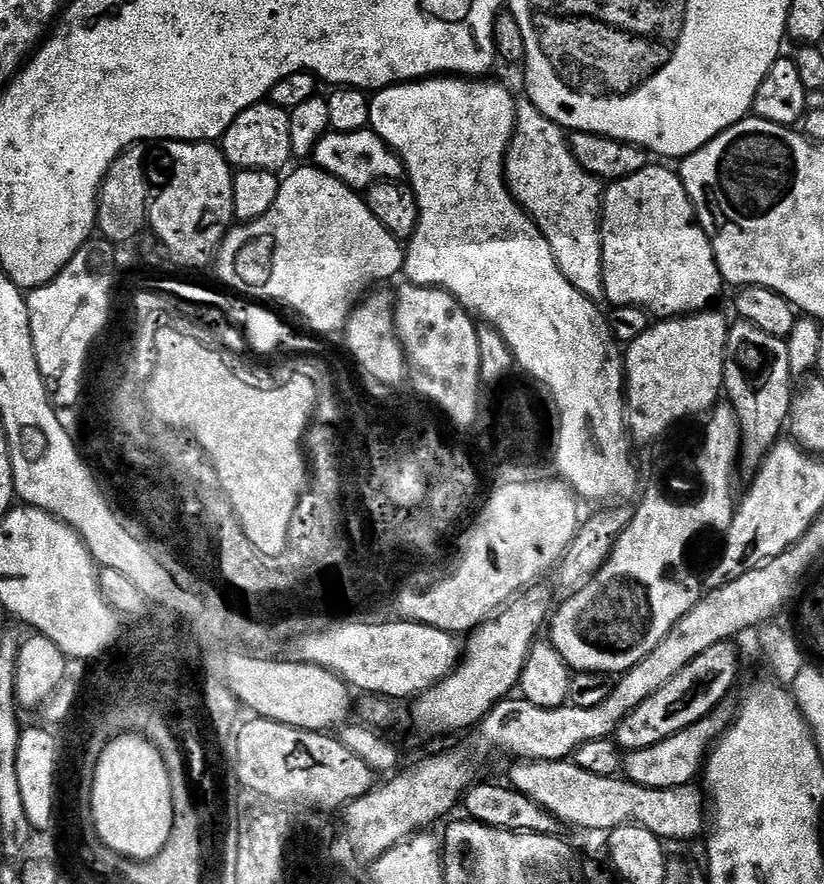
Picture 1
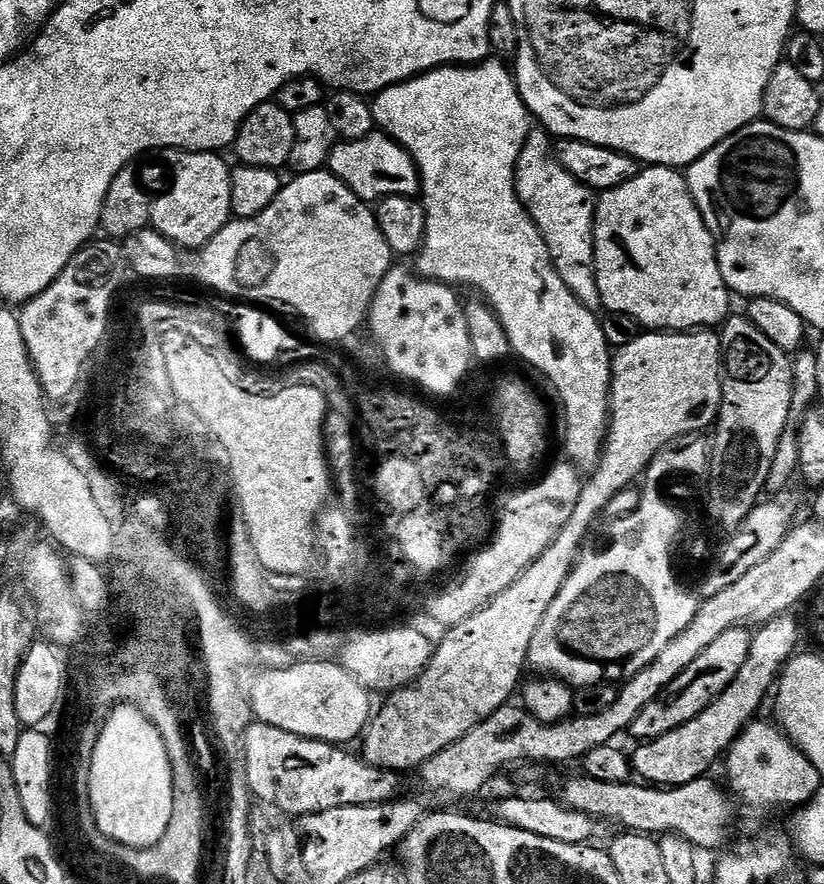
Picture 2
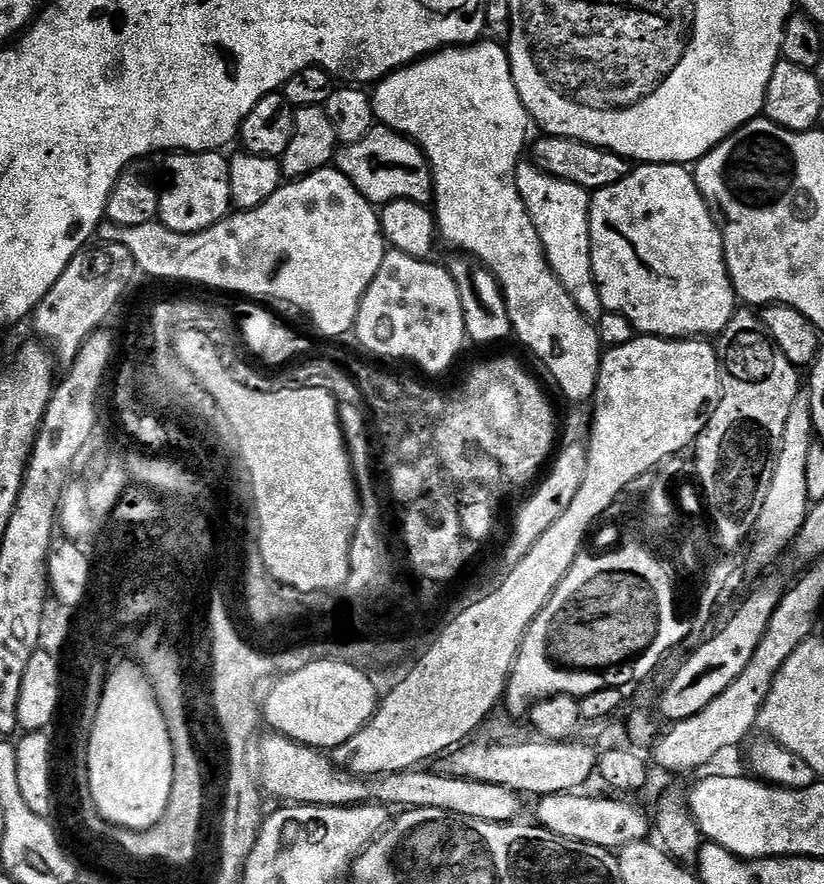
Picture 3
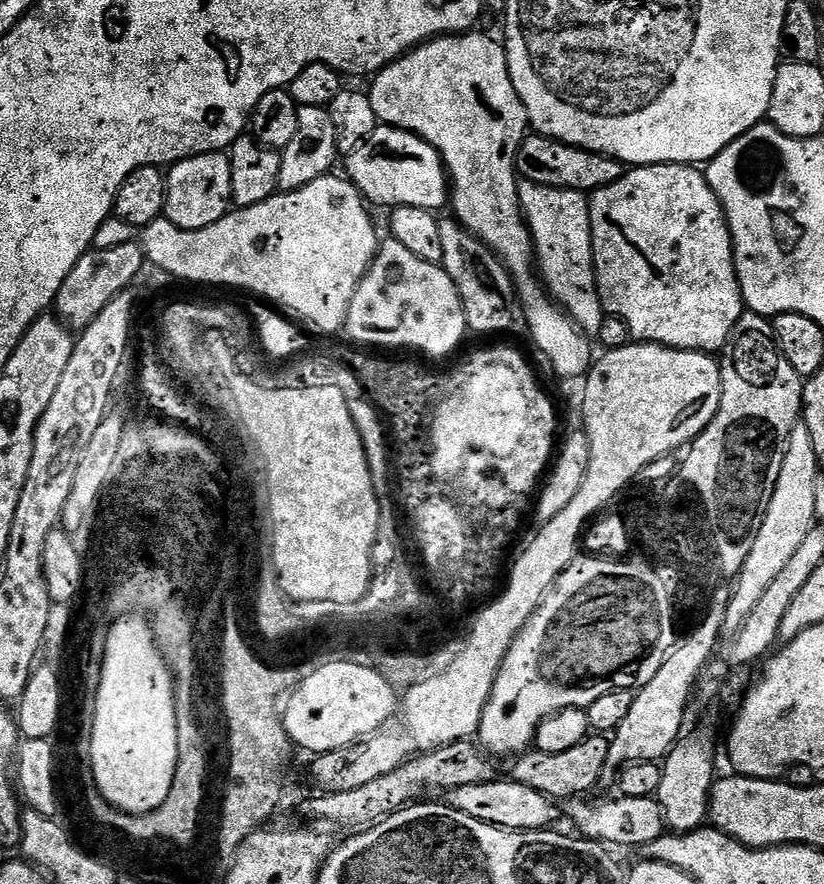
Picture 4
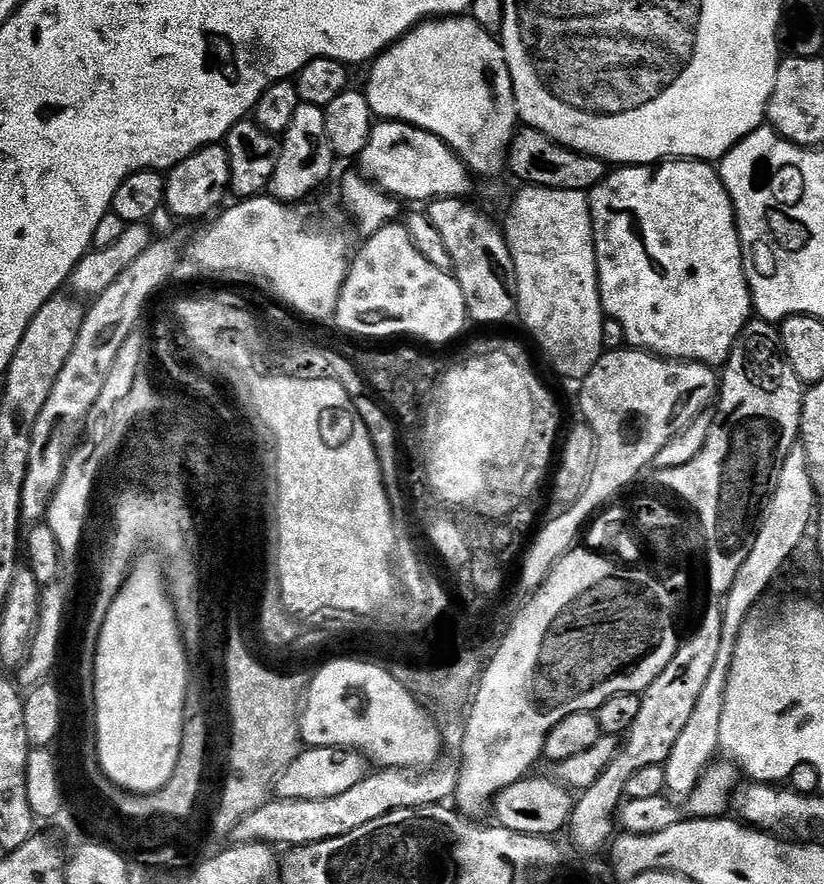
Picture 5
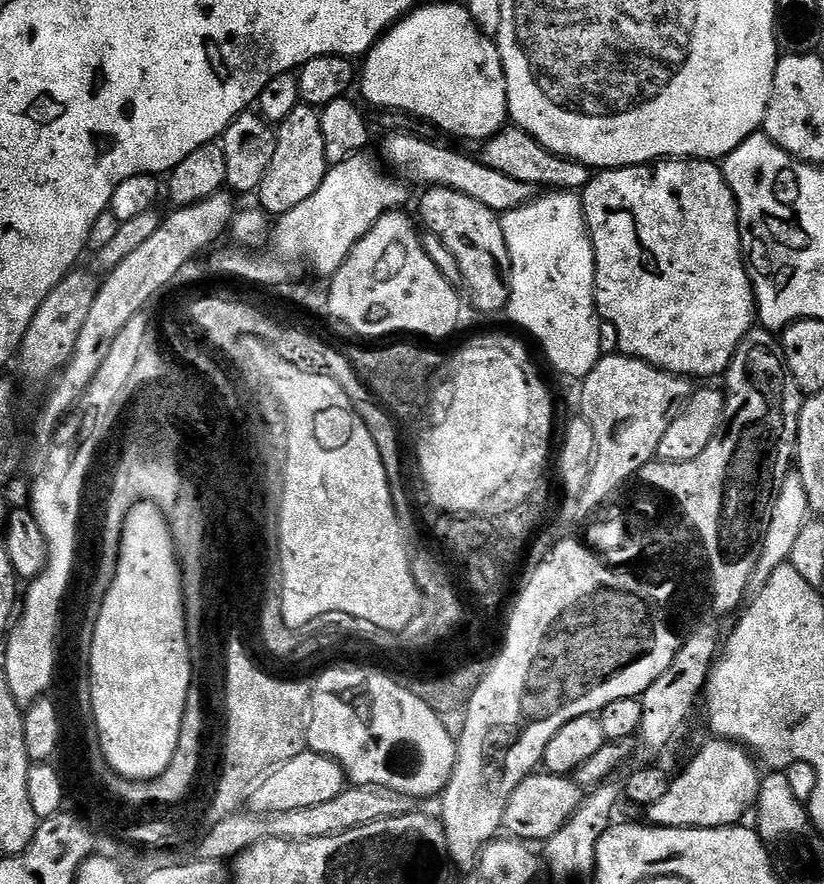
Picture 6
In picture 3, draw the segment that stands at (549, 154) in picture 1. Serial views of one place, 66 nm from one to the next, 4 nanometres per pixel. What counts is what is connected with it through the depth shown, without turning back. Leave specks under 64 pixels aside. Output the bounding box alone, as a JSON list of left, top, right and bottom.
[516,162,605,321]

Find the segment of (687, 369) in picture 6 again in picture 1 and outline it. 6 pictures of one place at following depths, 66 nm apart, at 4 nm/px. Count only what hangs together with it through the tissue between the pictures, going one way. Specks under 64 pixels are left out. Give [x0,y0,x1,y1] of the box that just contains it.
[600,166,726,318]

